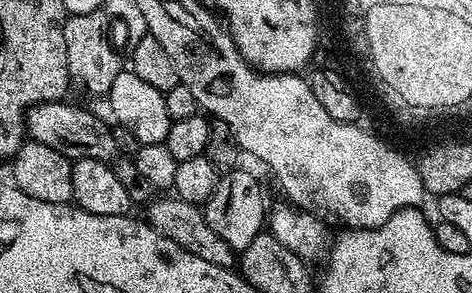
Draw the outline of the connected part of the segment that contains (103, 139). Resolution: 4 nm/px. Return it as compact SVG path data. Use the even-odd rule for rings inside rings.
M51 100L48 104L35 104L27 109L27 136L57 150L72 162L76 160L114 161L119 144L111 133L112 125L110 123L107 125L101 117L94 116L87 108L78 108L75 104L67 103L63 100Z

